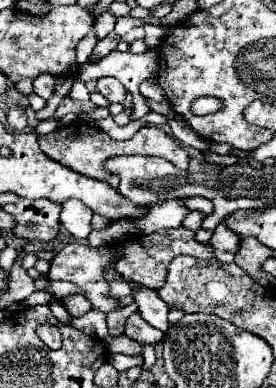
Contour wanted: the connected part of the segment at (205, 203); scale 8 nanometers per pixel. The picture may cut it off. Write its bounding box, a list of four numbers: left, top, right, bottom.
[182,196,214,216]

